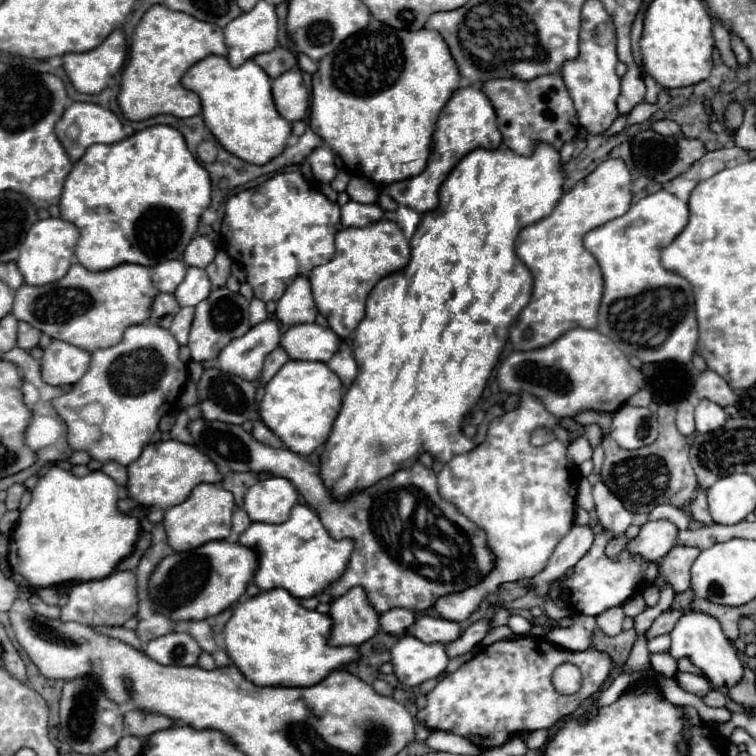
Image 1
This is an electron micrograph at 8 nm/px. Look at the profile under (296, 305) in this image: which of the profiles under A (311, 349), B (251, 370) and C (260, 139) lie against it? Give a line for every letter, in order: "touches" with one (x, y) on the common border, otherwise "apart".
A: touches (300, 324)
B: touches (277, 321)
C: apart

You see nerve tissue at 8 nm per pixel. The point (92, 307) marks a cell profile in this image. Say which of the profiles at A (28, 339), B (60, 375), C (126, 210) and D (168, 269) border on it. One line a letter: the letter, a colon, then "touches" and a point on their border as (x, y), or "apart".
A: touches (31, 325)
B: touches (72, 344)
C: touches (113, 267)
D: touches (153, 283)

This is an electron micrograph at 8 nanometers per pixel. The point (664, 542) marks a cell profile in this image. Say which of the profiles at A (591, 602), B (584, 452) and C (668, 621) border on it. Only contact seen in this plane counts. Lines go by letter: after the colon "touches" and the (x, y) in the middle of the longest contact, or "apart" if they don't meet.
A: touches (636, 556)
B: apart
C: apart

